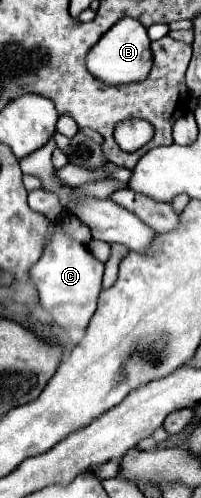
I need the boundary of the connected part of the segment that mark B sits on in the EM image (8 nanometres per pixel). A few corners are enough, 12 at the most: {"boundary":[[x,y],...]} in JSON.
{"boundary":[[132,17],[106,31],[86,67],[114,87],[152,69],[146,27]]}

